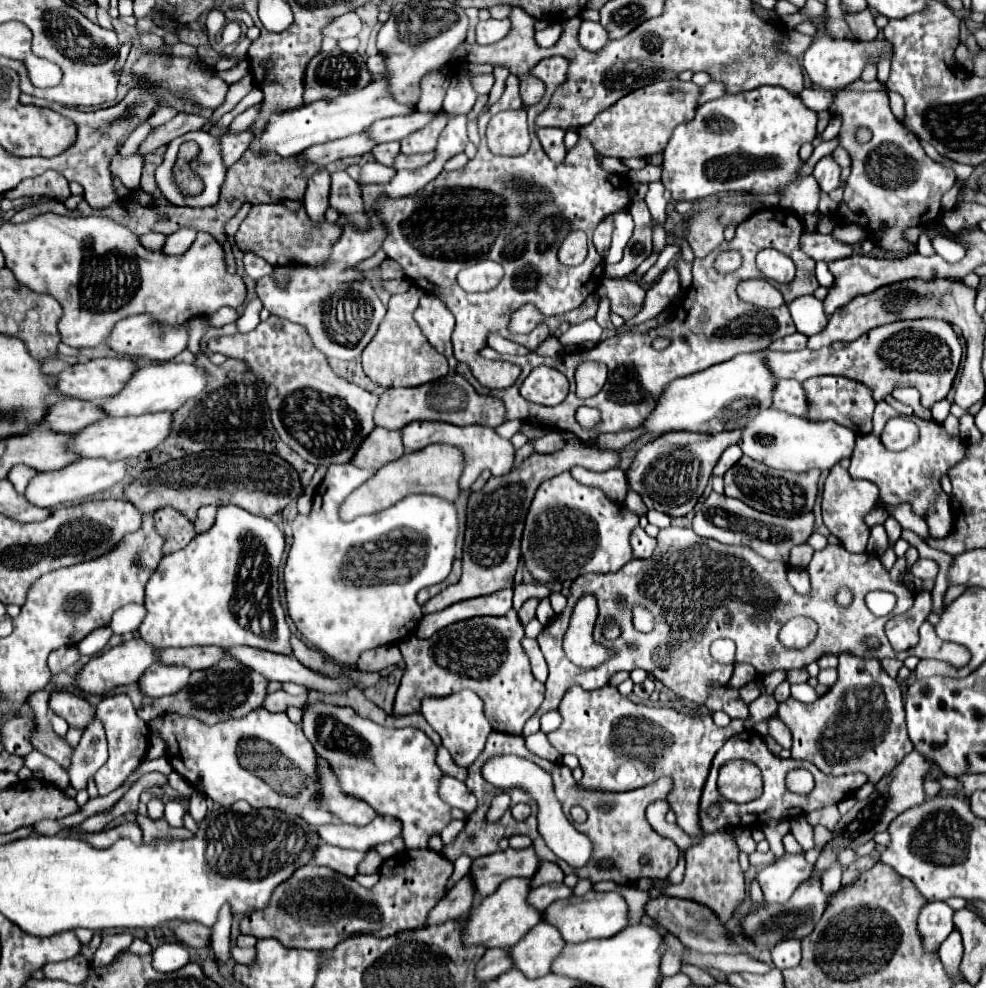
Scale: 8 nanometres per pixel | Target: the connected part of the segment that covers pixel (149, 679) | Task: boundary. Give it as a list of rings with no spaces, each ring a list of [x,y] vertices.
[[[153,663],[143,679],[139,679],[139,687],[143,695],[157,699],[163,695],[173,695],[181,691],[189,683],[191,669],[183,665],[165,665],[165,663]]]

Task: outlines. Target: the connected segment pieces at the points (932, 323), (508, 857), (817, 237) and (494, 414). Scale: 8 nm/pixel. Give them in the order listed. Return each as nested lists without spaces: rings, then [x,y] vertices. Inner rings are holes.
[[[915,319],[889,323],[887,327],[871,329],[851,343],[835,343],[819,351],[767,351],[767,363],[771,363],[777,379],[805,381],[817,375],[841,375],[859,381],[873,391],[877,403],[891,395],[893,389],[915,387],[921,393],[921,405],[931,409],[949,393],[959,369],[961,353],[961,343],[949,323],[939,319]]]
[[[533,847],[527,849],[507,849],[497,851],[487,857],[473,859],[471,877],[477,887],[479,897],[487,897],[497,891],[497,887],[511,877],[533,877],[539,869],[539,857]]]
[[[815,231],[803,233],[801,249],[815,261],[827,261],[827,263],[853,255],[853,245],[841,243],[833,235],[821,235]]]
[[[449,371],[445,377],[419,387],[387,389],[379,399],[379,407],[375,409],[375,425],[387,429],[401,429],[413,421],[445,421],[459,427],[465,425],[497,427],[507,421],[505,413],[507,411],[503,399],[493,395],[479,395],[463,375]]]

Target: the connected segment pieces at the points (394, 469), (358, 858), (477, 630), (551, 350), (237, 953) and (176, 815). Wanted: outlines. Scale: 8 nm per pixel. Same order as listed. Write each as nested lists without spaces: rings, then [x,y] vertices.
[[[435,443],[435,445],[427,445],[421,451],[405,453],[395,463],[387,463],[385,467],[381,467],[367,483],[363,483],[357,491],[353,491],[345,499],[343,507],[339,509],[339,515],[343,521],[351,521],[359,515],[379,513],[411,493],[429,493],[429,495],[439,495],[443,499],[455,501],[461,491],[459,479],[463,475],[463,469],[465,469],[465,455],[461,449],[453,445]]]
[[[321,843],[319,851],[315,853],[313,861],[317,865],[325,865],[331,867],[337,873],[343,873],[347,877],[355,877],[357,873],[357,865],[365,859],[365,851],[353,851],[353,849],[341,849],[335,845],[327,845]]]
[[[511,609],[503,617],[473,617],[443,627],[429,639],[403,639],[399,649],[405,659],[405,673],[395,697],[393,715],[419,711],[423,695],[451,695],[461,689],[475,691],[487,711],[487,719],[495,731],[521,735],[525,721],[543,703],[545,687],[539,683],[529,665],[529,657],[521,645],[525,637],[517,613]]]
[[[550,338],[544,341],[538,348],[538,354],[541,356],[556,356],[564,350],[558,338]]]
[[[235,945],[231,955],[237,963],[250,966],[256,959],[256,949],[255,947],[243,949]]]
[[[179,801],[165,803],[165,815],[163,817],[167,819],[167,823],[171,827],[181,827],[183,825],[183,813],[185,813],[185,809],[183,809],[183,805]]]

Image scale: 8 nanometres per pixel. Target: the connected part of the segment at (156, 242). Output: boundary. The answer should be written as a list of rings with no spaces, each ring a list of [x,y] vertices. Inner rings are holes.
[[[147,233],[147,235],[141,235],[141,243],[143,243],[147,249],[153,249],[153,251],[163,249],[165,239],[167,239],[167,237],[165,237],[163,233]]]

